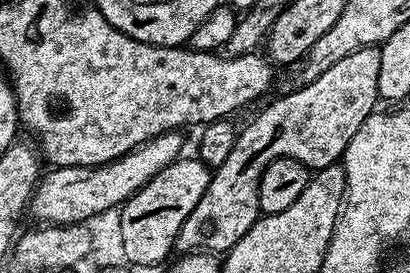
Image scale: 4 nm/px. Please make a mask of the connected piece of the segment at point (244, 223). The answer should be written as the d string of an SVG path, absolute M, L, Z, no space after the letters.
M379 46L363 47L350 57L342 57L337 61L318 81L310 81L297 91L281 94L281 99L273 101L269 107L264 107L245 127L239 128L234 150L222 165L212 171L212 180L202 193L202 201L186 217L182 225L180 235L176 239L175 250L180 253L226 253L245 233L247 233L262 212L258 205L258 185L266 165L275 159L296 159L304 163L310 169L331 167L339 164L344 157L346 145L350 145L350 137L362 129L362 121L374 114L378 107L380 94L378 93L379 66L381 64L381 53Z

